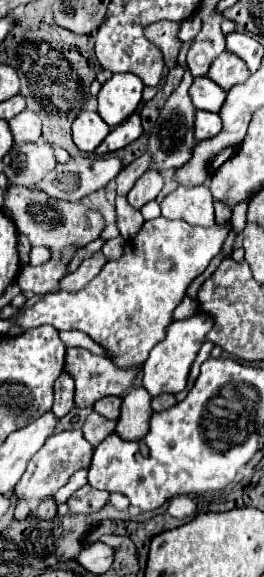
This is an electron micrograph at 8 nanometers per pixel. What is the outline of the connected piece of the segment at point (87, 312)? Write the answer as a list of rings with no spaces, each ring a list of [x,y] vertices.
[[[157,217],[151,221],[145,221],[143,229],[137,233],[137,237],[129,239],[125,243],[123,255],[119,261],[109,261],[105,267],[99,271],[95,279],[87,287],[83,287],[77,293],[67,293],[67,291],[57,291],[47,295],[43,301],[35,303],[33,307],[25,309],[25,315],[19,319],[19,325],[25,329],[33,329],[37,325],[52,325],[58,330],[85,329],[85,333],[103,345],[111,353],[111,361],[117,367],[133,367],[133,365],[143,365],[149,351],[159,343],[165,335],[167,323],[173,321],[173,309],[181,303],[185,297],[187,285],[201,275],[209,261],[221,251],[221,245],[229,233],[231,225],[215,225],[211,231],[205,227],[191,227],[183,221],[171,221],[165,217]]]

